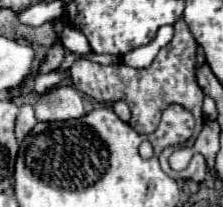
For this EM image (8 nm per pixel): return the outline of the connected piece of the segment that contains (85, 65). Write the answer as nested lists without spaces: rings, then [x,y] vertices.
[[[177,20],[173,40],[157,52],[151,66],[147,66],[147,68],[131,68],[127,64],[103,66],[103,64],[91,62],[87,58],[79,58],[71,66],[71,80],[77,90],[95,98],[97,102],[117,102],[117,100],[127,102],[127,106],[131,110],[129,126],[133,130],[137,130],[139,134],[151,134],[157,128],[157,124],[161,120],[161,112],[163,112],[163,108],[167,108],[167,104],[183,104],[185,108],[189,108],[193,112],[193,116],[197,120],[195,136],[183,144],[183,146],[191,146],[205,122],[205,118],[203,118],[203,96],[205,94],[199,88],[197,78],[195,78],[195,64],[197,64],[195,50],[197,50],[197,42],[191,36],[187,24],[183,20]]]

